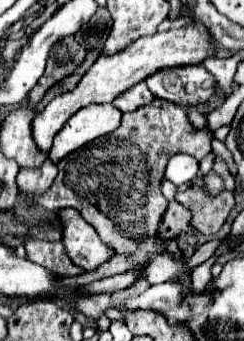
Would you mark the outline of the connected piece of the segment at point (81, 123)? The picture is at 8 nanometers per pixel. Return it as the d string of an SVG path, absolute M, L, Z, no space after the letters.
M111 103L79 109L79 113L75 113L71 121L67 121L63 129L55 135L49 157L57 163L67 153L75 151L77 147L83 147L85 143L93 141L99 135L115 131L119 125L121 125L121 111L115 109Z

